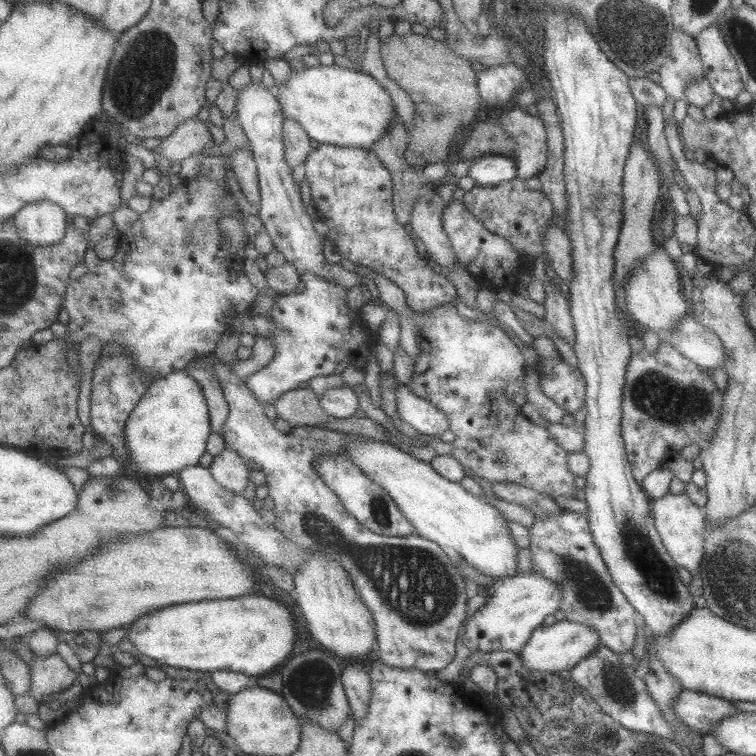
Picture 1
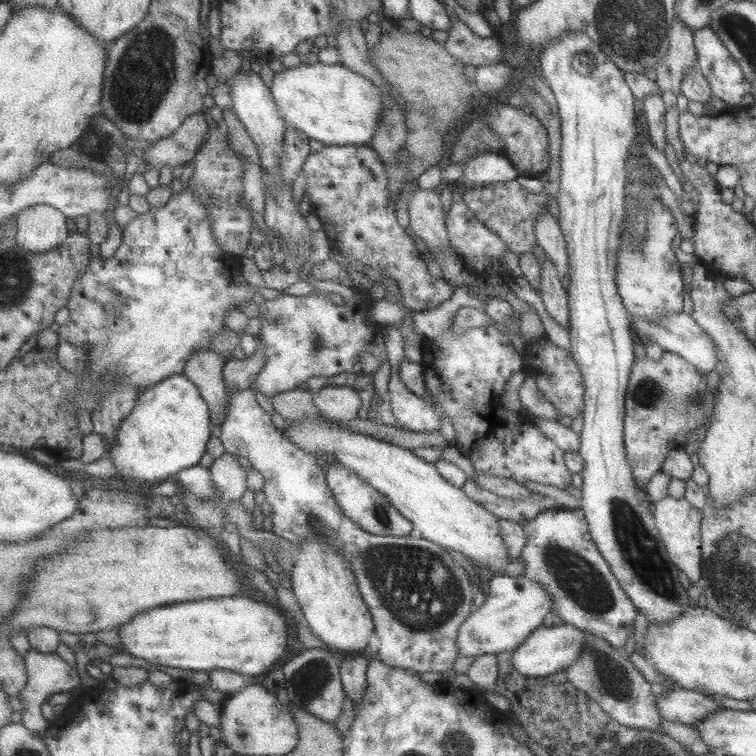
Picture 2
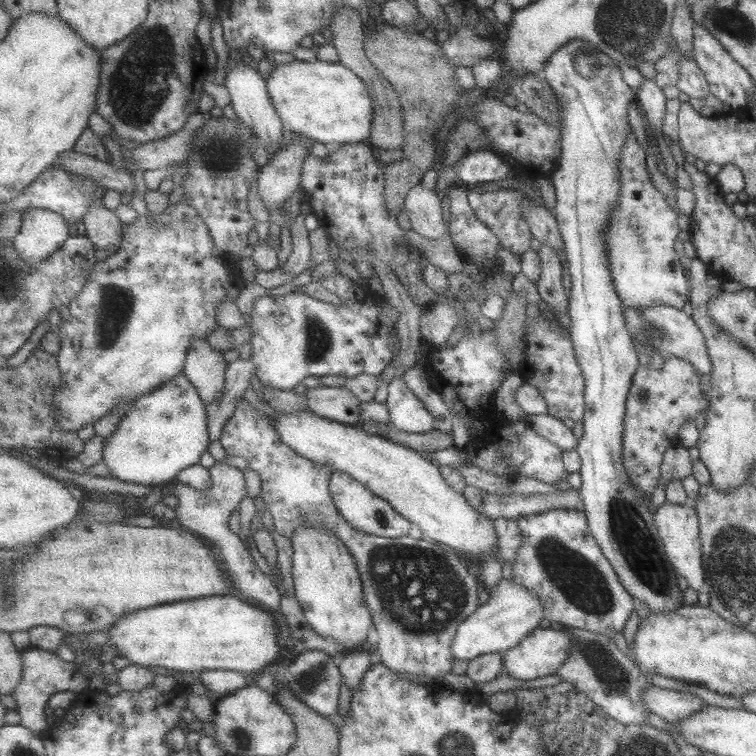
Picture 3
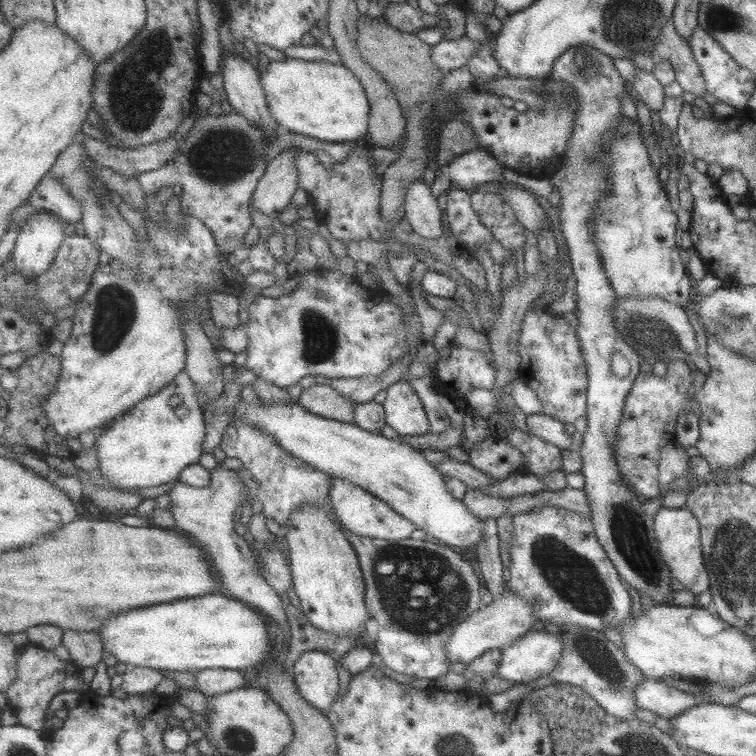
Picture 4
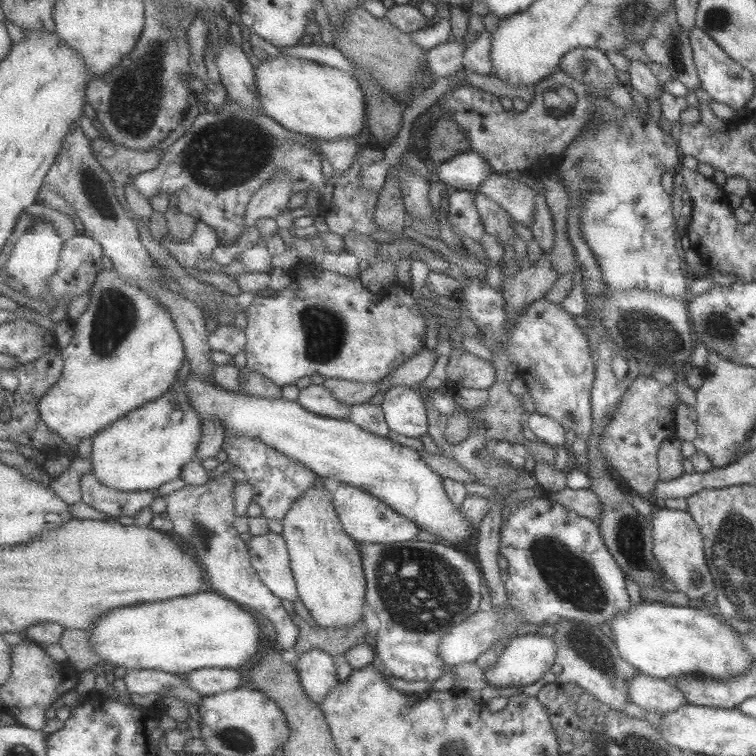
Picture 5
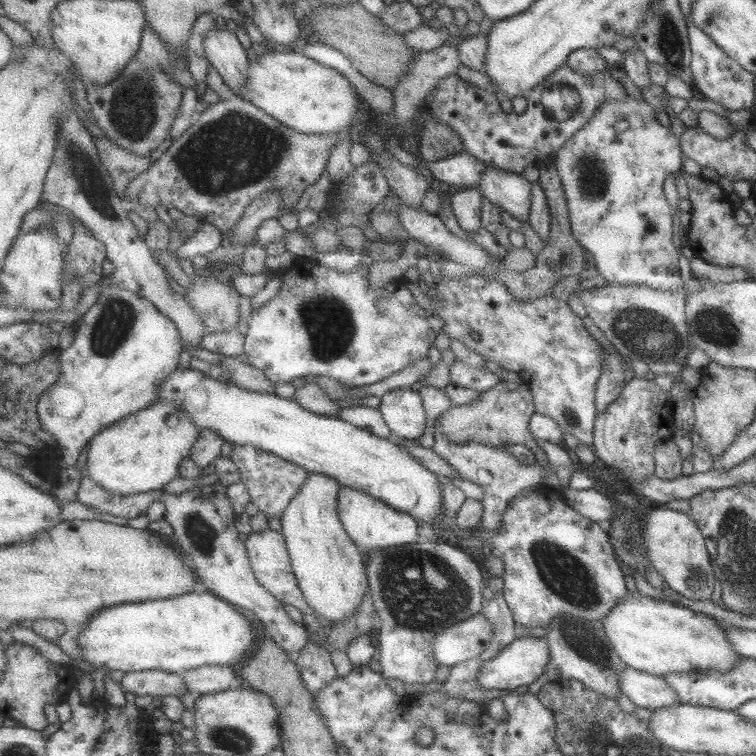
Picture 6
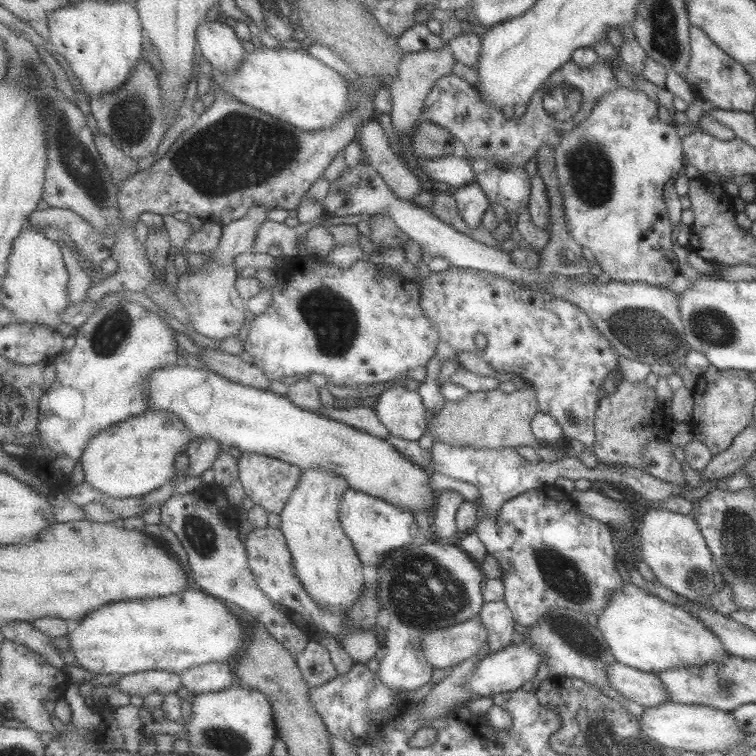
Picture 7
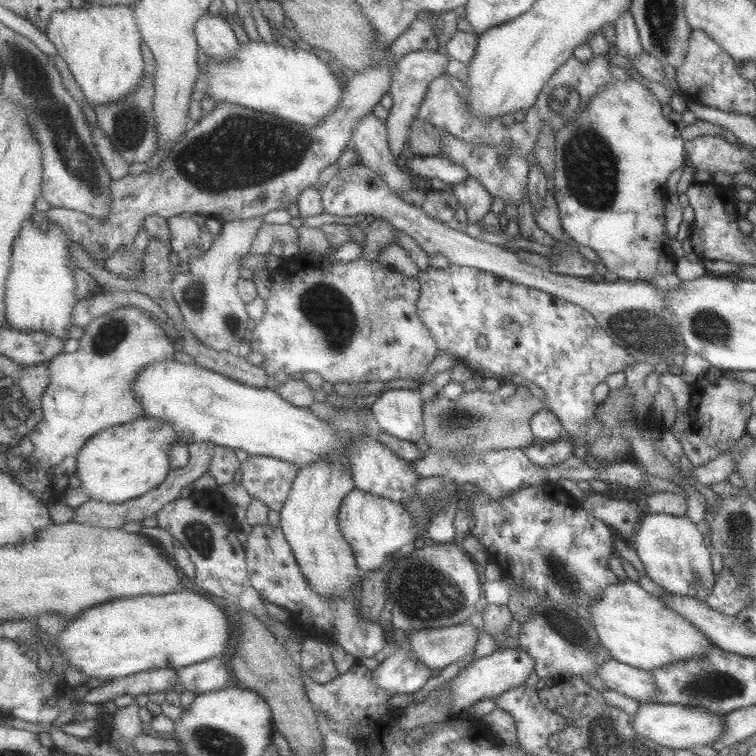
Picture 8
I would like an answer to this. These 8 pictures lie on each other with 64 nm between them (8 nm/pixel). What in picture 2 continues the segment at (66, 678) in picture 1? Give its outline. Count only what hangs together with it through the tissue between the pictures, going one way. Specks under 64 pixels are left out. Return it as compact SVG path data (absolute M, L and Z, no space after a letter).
M33 648L25 654L26 665L28 668L28 683L23 689L19 698L25 702L25 711L23 711L21 723L30 730L42 733L48 729L50 721L43 716L41 706L49 702L53 694L70 693L81 686L81 676L75 666L71 666L66 660L59 656L59 653L45 654Z

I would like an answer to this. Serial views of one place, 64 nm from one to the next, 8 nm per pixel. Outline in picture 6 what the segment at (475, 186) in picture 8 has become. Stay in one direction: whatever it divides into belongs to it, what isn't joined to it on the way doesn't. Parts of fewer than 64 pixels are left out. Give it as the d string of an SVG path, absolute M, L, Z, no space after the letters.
M478 188L458 190L451 196L452 210L458 225L469 235L483 230L483 191Z

